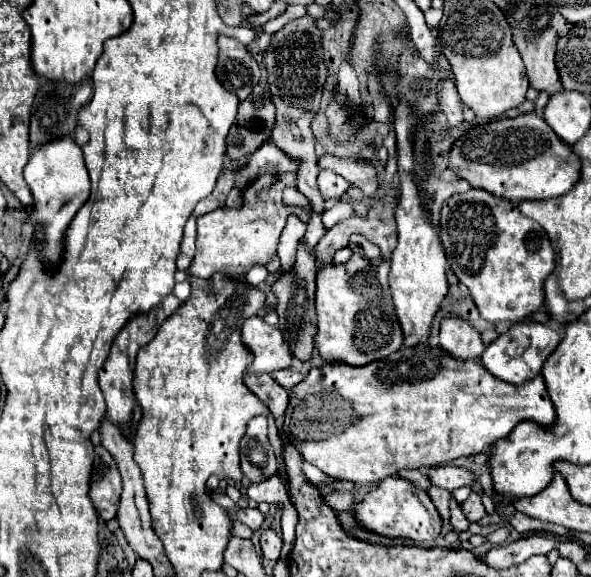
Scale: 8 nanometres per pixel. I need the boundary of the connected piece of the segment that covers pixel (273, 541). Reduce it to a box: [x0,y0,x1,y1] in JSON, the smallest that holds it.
[261,529,283,561]

